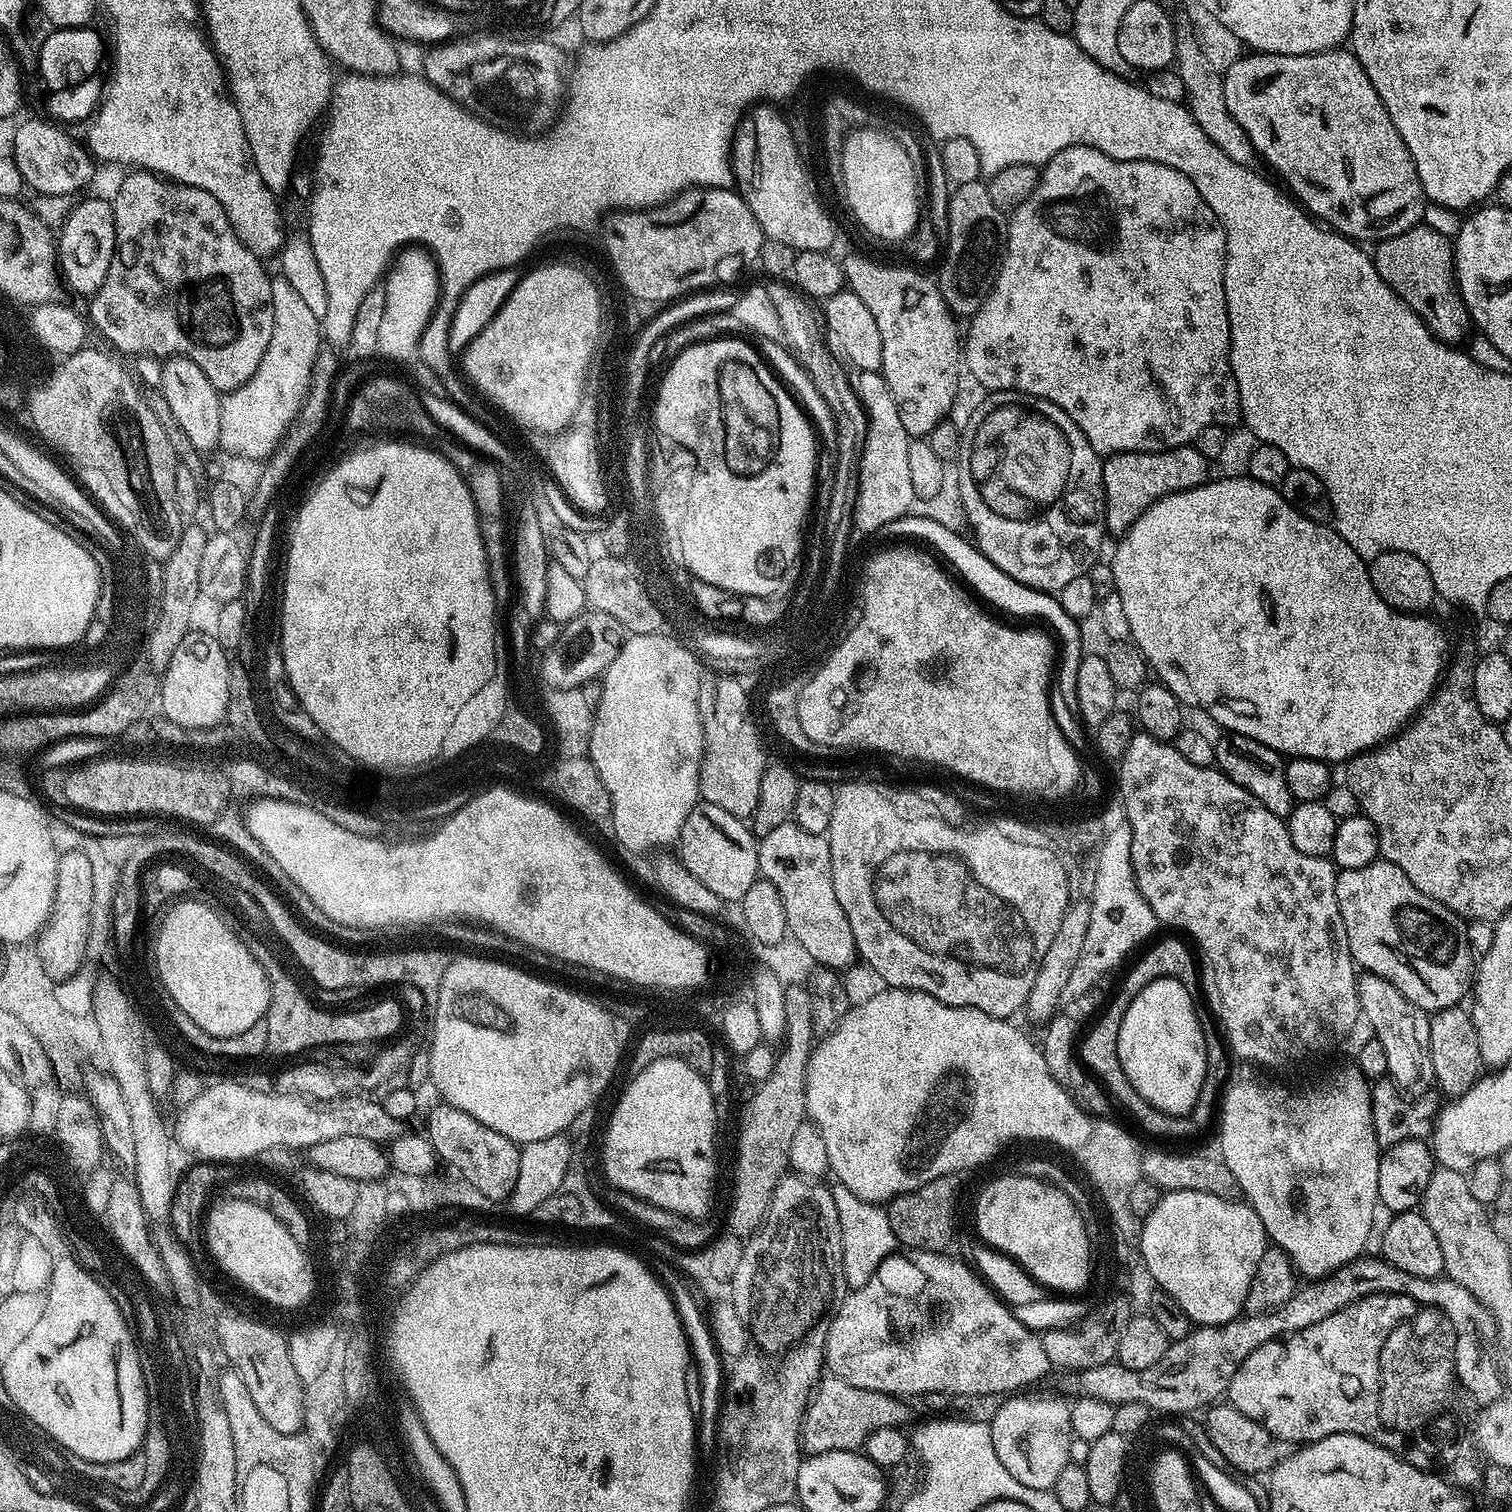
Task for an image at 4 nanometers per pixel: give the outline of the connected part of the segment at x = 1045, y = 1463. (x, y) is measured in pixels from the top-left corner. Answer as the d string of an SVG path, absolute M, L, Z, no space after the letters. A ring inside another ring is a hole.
M1012 1394L999 1401L1001 1404L990 1419L994 1451L998 1454L998 1462L1002 1462L1022 1486L1046 1492L1058 1482L1058 1474L1070 1463L1070 1442L1074 1437L1070 1426L1072 1405L1060 1394L1024 1395L1028 1394Z

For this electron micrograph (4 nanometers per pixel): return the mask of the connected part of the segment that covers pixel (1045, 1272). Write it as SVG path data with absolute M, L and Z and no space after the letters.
M1008 1174L992 1180L976 1200L979 1239L1021 1265L1045 1289L1056 1294L1080 1294L1089 1286L1085 1275L1091 1259L1086 1226L1075 1202L1039 1175Z

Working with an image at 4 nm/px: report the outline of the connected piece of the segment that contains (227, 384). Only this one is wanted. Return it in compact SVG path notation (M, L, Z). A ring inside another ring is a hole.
M132 170L129 171L127 175L123 177L123 179L121 179L118 187L115 189L114 194L116 194L116 200L113 199L111 201L111 206L112 213L114 214L114 226L116 227L116 249L114 250L114 258L110 262L110 270L106 270L106 278L102 282L102 286L100 289L98 289L98 291L93 292L90 299L87 301L87 304L89 304L88 312L86 308L86 316L90 321L91 327L95 329L95 331L97 328L97 330L100 331L101 334L104 335L105 338L117 348L117 350L115 349L117 353L125 352L125 354L128 356L140 356L139 358L167 358L169 356L185 356L186 358L190 358L190 362L195 362L195 364L202 369L202 374L206 374L206 378L210 378L210 382L216 388L217 392L225 394L239 388L248 379L250 379L252 375L254 375L256 370L258 370L259 363L262 362L262 356L266 354L267 343L270 342L270 334L271 330L273 329L273 307L271 305L272 276L270 275L270 272L267 272L267 270L264 269L265 261L261 259L261 257L255 256L254 253L251 252L251 250L245 244L243 244L243 242L241 242L240 235L238 235L234 230L234 226L226 214L224 204L222 202L218 202L218 198L214 198L214 194L210 194L206 190L195 188L189 184L173 182L163 176L156 175L154 172Z

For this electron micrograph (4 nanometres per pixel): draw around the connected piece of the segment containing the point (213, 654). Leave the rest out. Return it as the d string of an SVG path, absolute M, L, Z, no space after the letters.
M197 630L184 633L166 670L166 713L176 716L176 720L182 724L210 724L212 719L219 719L220 712L224 712L224 696L228 696L228 688L224 688L222 657L220 647L214 642L211 631Z

